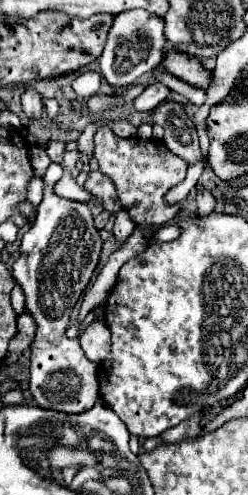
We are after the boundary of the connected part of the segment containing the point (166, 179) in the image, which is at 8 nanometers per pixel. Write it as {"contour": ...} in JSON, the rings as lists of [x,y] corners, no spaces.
{"contour":[[[101,126],[95,134],[95,158],[99,160],[99,170],[115,184],[121,206],[137,226],[163,226],[183,214],[183,202],[167,204],[165,194],[185,180],[187,162],[179,160],[163,142],[119,138],[109,126]]]}

